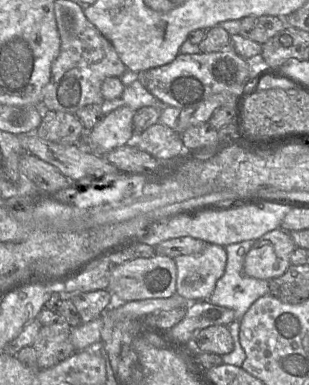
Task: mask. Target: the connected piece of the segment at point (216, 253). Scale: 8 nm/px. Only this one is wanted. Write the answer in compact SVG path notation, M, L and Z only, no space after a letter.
M207 243L198 253L174 258L177 267L176 292L189 300L208 300L225 272L225 247Z

